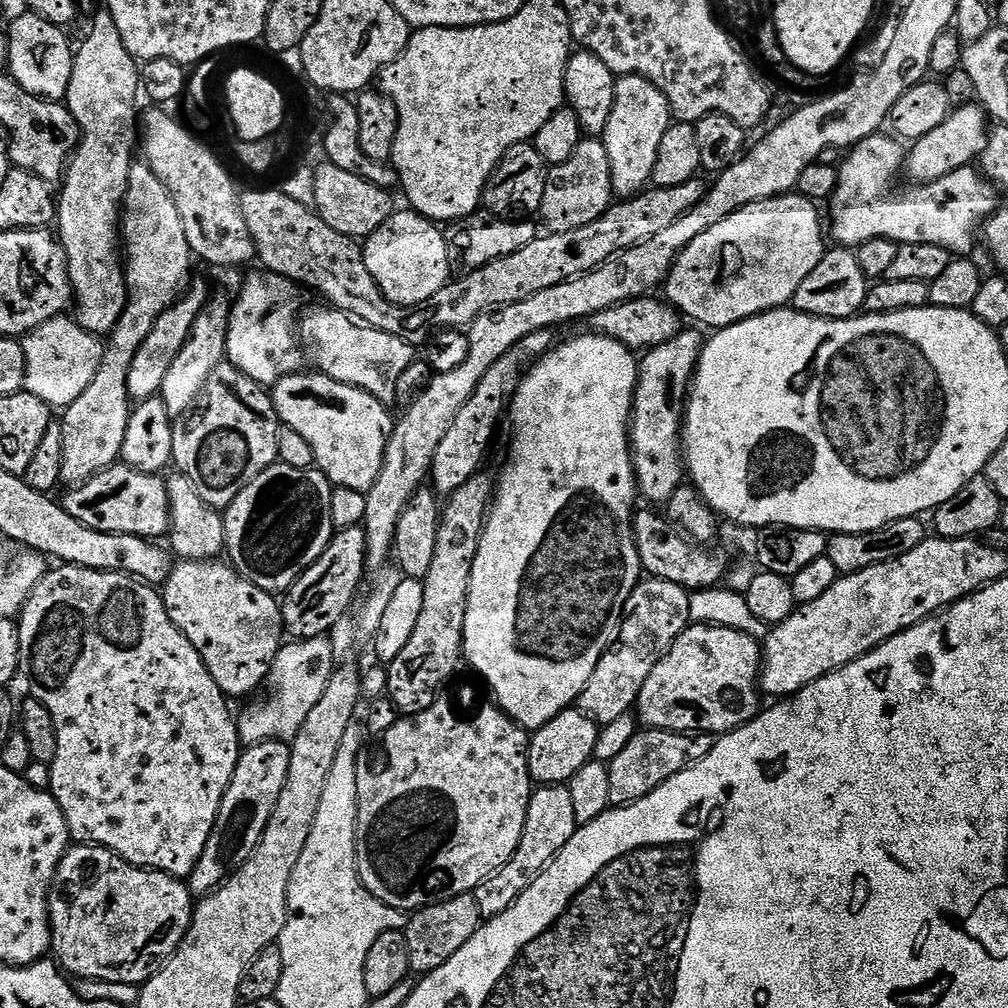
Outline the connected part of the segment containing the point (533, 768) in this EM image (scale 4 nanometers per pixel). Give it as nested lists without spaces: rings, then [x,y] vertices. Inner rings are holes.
[[[575,706],[566,708],[554,718],[550,718],[550,722],[546,722],[546,726],[535,729],[531,733],[528,741],[528,769],[533,781],[540,786],[546,784],[567,784],[568,781],[574,778],[574,774],[578,774],[578,770],[582,770],[582,766],[586,766],[588,761],[595,757],[599,733],[600,728],[598,725],[586,714],[582,714],[579,708]]]

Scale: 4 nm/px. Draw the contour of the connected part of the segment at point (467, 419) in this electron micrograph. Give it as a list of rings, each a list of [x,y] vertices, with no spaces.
[[[538,330],[522,338],[522,342],[518,342],[509,352],[502,354],[502,358],[498,358],[498,362],[494,362],[490,370],[486,370],[474,394],[470,394],[470,402],[462,406],[462,411],[458,413],[458,418],[454,418],[446,438],[442,438],[442,443],[438,445],[438,454],[434,454],[430,484],[437,496],[441,498],[452,496],[454,490],[460,489],[467,480],[474,478],[476,473],[481,471],[483,464],[480,463],[488,452],[488,443],[491,442],[500,419],[503,416],[505,419],[509,411],[512,395],[516,393],[518,378],[524,375],[529,361],[552,351],[554,347],[552,336],[553,333],[549,330]]]

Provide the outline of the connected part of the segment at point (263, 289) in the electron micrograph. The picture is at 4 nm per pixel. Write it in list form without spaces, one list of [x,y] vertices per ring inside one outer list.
[[[259,270],[240,288],[232,300],[226,334],[226,360],[246,378],[265,386],[301,371],[302,345],[298,339],[298,321],[305,311],[305,293],[301,285],[277,272]]]

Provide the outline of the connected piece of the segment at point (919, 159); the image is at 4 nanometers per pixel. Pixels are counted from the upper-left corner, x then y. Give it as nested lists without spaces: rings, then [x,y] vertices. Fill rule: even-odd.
[[[979,103],[962,104],[953,107],[942,126],[930,130],[926,138],[918,138],[906,152],[906,176],[916,184],[929,184],[938,178],[946,178],[959,168],[969,167],[979,157],[988,141],[986,135],[986,113]]]

